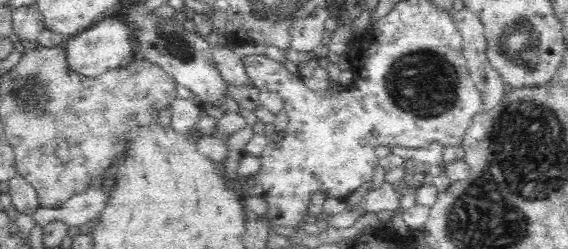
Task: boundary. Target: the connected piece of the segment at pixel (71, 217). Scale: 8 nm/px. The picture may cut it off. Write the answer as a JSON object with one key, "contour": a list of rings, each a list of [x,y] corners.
{"contour":[[[91,187],[85,193],[74,195],[60,207],[39,206],[31,216],[42,229],[52,222],[62,222],[68,227],[86,225],[102,213],[108,195],[102,188]]]}

